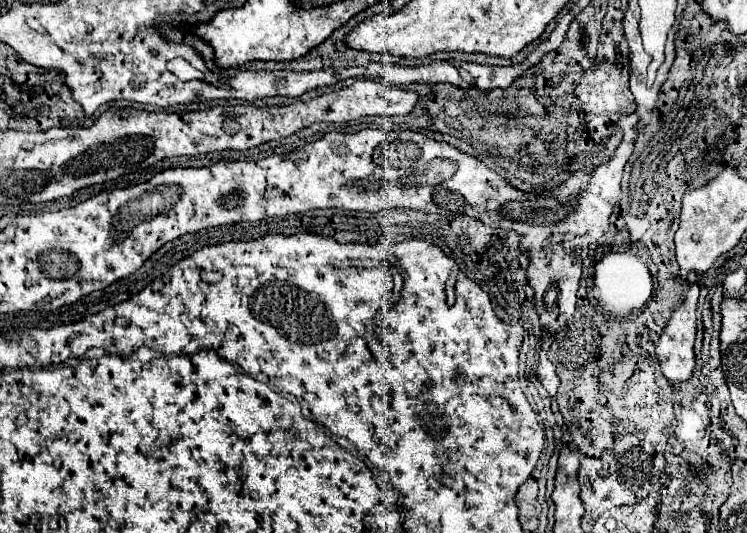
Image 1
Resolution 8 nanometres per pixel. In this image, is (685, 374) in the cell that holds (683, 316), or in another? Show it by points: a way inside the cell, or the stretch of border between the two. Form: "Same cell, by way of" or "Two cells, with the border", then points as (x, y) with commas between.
Same cell, by way of (676, 360)

